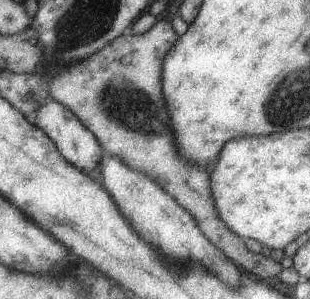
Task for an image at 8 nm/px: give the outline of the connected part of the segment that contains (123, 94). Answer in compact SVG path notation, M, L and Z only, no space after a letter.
M160 18L150 29L137 35L120 35L109 42L105 47L97 50L82 62L73 66L56 70L48 82L50 100L66 107L75 117L95 136L105 154L120 159L127 167L146 175L152 179L165 193L168 193L185 211L193 216L201 233L223 252L245 276L259 281L273 279L279 276L282 270L279 262L271 256L251 252L243 244L243 240L229 230L219 219L215 204L210 192L209 170L206 167L198 168L187 160L179 157L175 149L170 128L170 117L167 115L166 105L161 93L160 71L163 56L177 39L172 25Z

